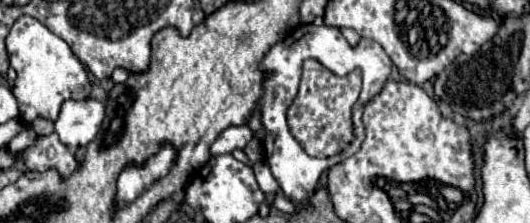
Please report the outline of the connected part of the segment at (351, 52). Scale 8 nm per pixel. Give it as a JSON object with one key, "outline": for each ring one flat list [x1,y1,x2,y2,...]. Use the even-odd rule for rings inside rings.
{"outline":[[298,25,296,29,292,29,280,43,276,43,266,57,262,59,260,67,258,67,264,75,262,81,262,97,258,99,258,113,260,113,260,123,264,127,264,151,266,151,266,161,270,165,270,171,274,175,274,179,278,181,280,189,284,191,284,195,292,201,304,201,308,197,314,195,316,185,320,175,330,169,332,165,336,165,338,161,344,161,348,157,352,157,354,153,360,151,362,143,364,143,364,125,362,125,362,111,364,105,370,101,370,97,374,97,378,93,378,89,382,89,382,85,386,83,386,79,392,73,392,61,390,57,384,53,384,49,372,41,372,39,360,39,358,47,350,47,346,37,340,33,340,29,334,27,316,27,316,25],[306,59,316,59,320,61,326,69,330,69,334,75,346,75,354,69,362,69,362,91,360,97,354,105,354,133,356,133,356,141,352,143,352,151,344,151,340,155,334,155,330,159,318,159,318,157,310,157,302,145,294,139,294,135,290,133,288,121,286,121,286,111,292,105,296,93,298,93,298,85,300,85,300,75,302,75,302,63]]}

